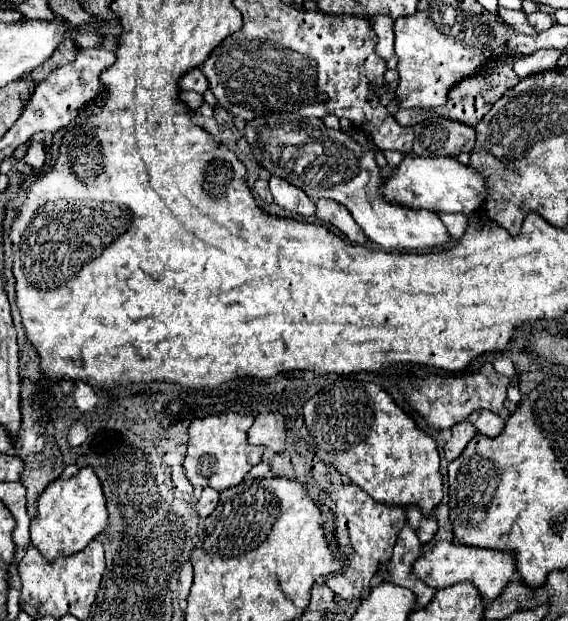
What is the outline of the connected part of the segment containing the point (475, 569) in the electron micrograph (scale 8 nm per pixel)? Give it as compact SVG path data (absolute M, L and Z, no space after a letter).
M437 541L431 551L427 551L425 555L421 555L415 561L413 569L415 569L415 575L423 583L427 583L429 587L435 587L435 589L451 587L451 585L461 583L461 581L473 581L479 587L483 599L491 603L495 597L499 597L503 587L517 573L515 563L517 563L517 557L513 551L479 549L479 547L471 547L471 545L461 545L455 541Z

